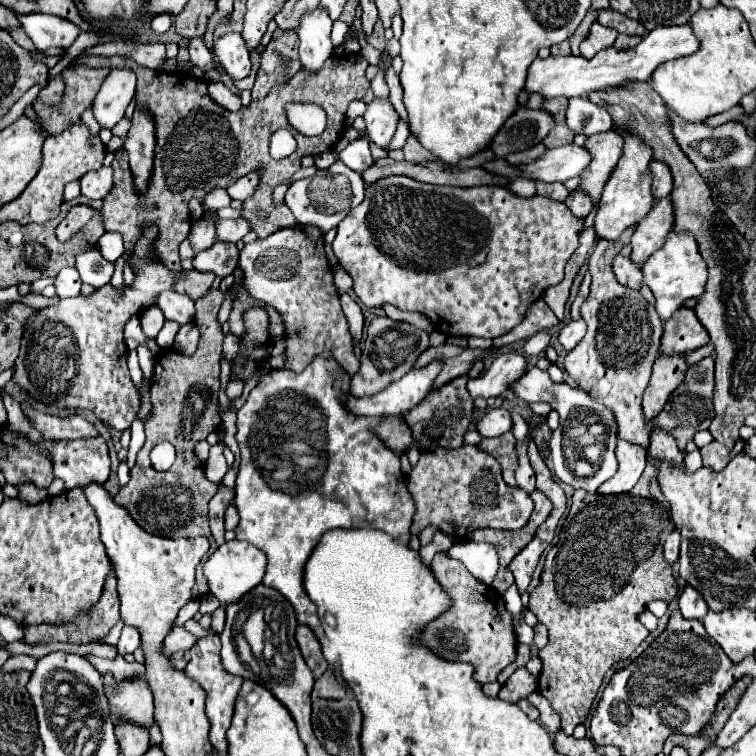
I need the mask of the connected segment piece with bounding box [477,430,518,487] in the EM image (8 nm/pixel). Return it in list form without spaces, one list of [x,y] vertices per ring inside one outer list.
[[[513,430],[505,432],[499,438],[485,438],[477,444],[477,448],[496,458],[501,466],[504,481],[512,487],[517,486],[514,472],[518,466],[518,460],[515,453]]]

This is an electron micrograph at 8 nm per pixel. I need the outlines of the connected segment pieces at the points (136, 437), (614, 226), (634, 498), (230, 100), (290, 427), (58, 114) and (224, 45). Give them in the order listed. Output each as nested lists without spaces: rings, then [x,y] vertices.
[[[135,420],[131,426],[131,444],[129,444],[129,460],[127,460],[130,470],[135,465],[137,452],[143,448],[143,442],[145,442],[143,424],[139,420]]]
[[[617,126],[613,130],[621,132],[621,136],[623,136],[623,154],[621,154],[615,170],[611,172],[605,188],[603,188],[599,210],[595,216],[597,236],[609,238],[609,240],[617,240],[625,228],[643,220],[655,202],[653,194],[651,194],[651,176],[647,176],[649,162],[653,160],[651,148],[647,148],[647,144],[643,144],[643,140],[639,140],[639,136],[633,132],[627,132],[627,130],[617,128]]]
[[[647,464],[641,480],[629,494],[623,496],[585,494],[581,490],[575,492],[559,542],[545,558],[541,584],[531,594],[529,610],[547,626],[549,632],[547,646],[537,654],[543,664],[537,688],[561,716],[565,734],[573,734],[573,728],[585,722],[605,672],[615,662],[629,658],[629,654],[647,638],[649,630],[637,622],[637,614],[643,612],[649,602],[673,600],[679,592],[671,566],[663,560],[663,544],[675,526],[655,474],[655,466]]]
[[[209,82],[209,96],[211,100],[215,100],[219,106],[235,112],[235,108],[239,108],[239,100],[235,94],[231,94],[221,82]]]
[[[317,356],[301,374],[289,370],[269,370],[251,390],[247,402],[237,412],[237,442],[241,448],[241,464],[235,486],[235,506],[241,514],[237,540],[245,540],[267,554],[265,586],[279,590],[295,608],[299,624],[309,626],[323,646],[329,668],[339,676],[339,656],[335,646],[325,638],[315,604],[303,590],[303,566],[327,530],[371,526],[387,532],[395,540],[409,544],[409,526],[415,502],[407,490],[405,476],[399,468],[399,456],[389,450],[371,428],[375,418],[349,414],[339,402],[341,394],[349,394],[349,376],[329,356]]]
[[[65,68],[63,82],[65,92],[63,100],[57,106],[47,106],[41,100],[33,100],[33,110],[39,114],[43,124],[53,132],[61,132],[65,126],[69,128],[73,122],[81,120],[81,112],[87,110],[101,88],[101,82],[107,78],[109,68]]]
[[[227,34],[221,40],[217,40],[213,48],[231,80],[243,80],[249,76],[251,62],[241,34]]]

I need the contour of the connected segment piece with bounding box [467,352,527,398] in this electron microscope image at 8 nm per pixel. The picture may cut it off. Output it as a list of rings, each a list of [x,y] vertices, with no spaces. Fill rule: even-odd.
[[[517,352],[501,354],[493,360],[487,372],[483,372],[479,378],[469,378],[467,388],[471,398],[495,398],[501,392],[505,392],[517,378],[521,378],[527,370],[527,358]]]

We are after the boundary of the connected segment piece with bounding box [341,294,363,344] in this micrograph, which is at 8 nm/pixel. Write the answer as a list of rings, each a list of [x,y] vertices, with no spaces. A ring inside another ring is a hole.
[[[349,294],[341,296],[341,306],[343,306],[343,312],[345,312],[349,328],[351,328],[353,344],[357,344],[361,338],[361,330],[363,330],[363,312],[361,312],[359,304]]]

